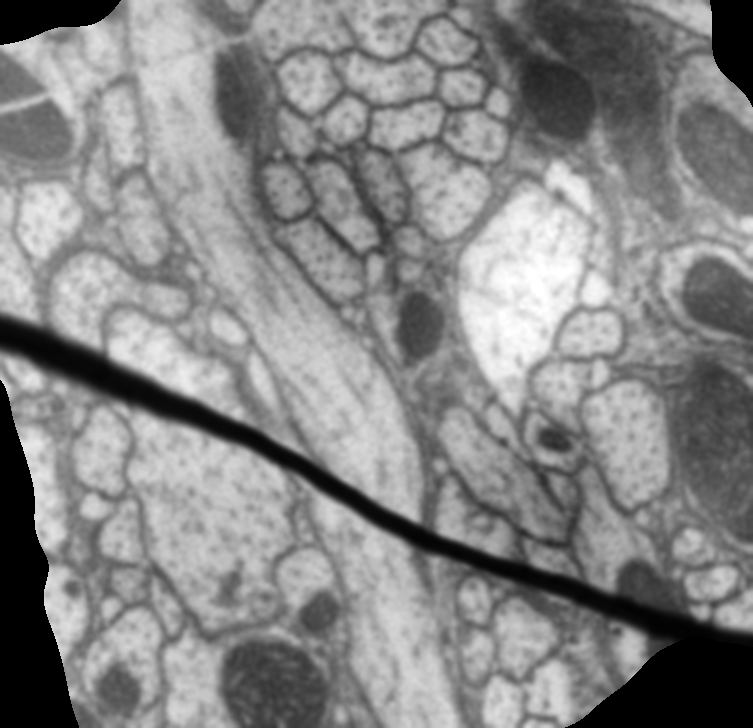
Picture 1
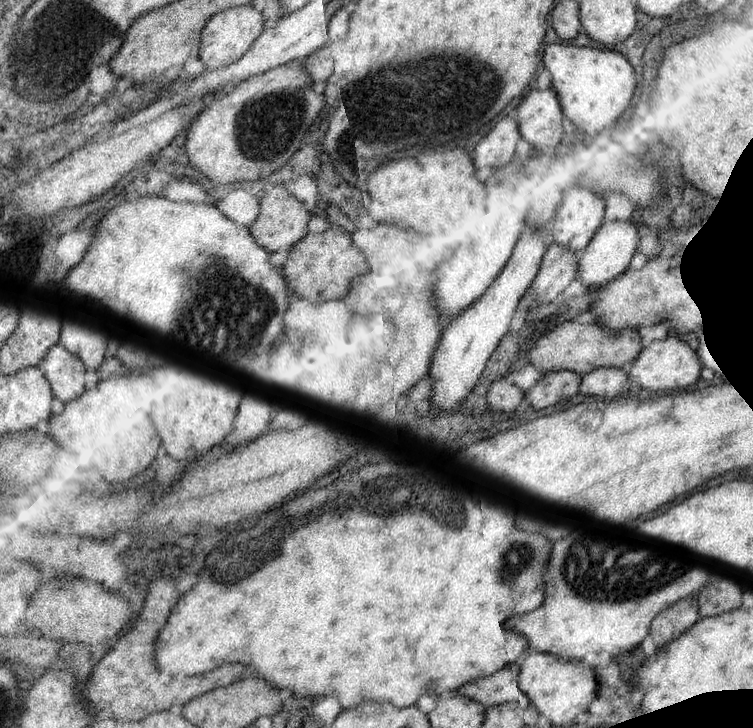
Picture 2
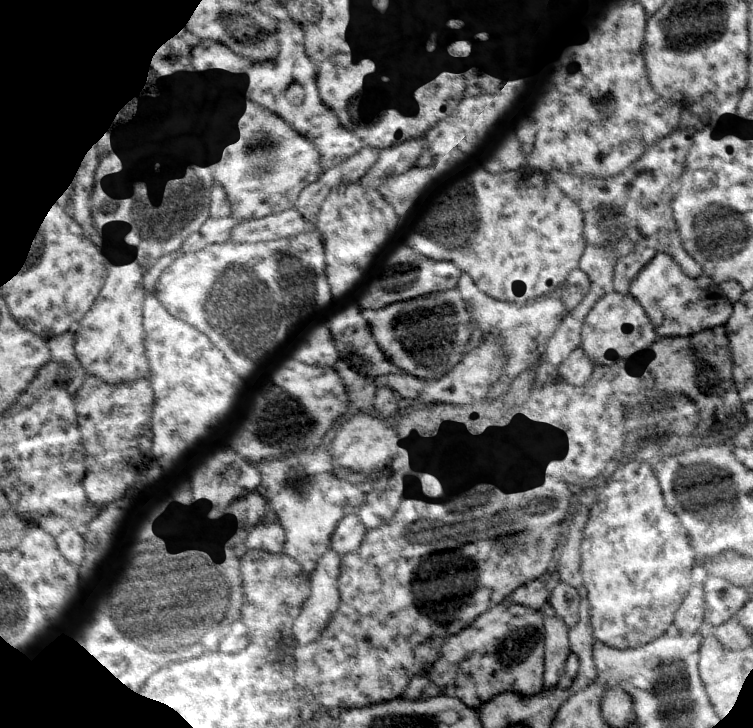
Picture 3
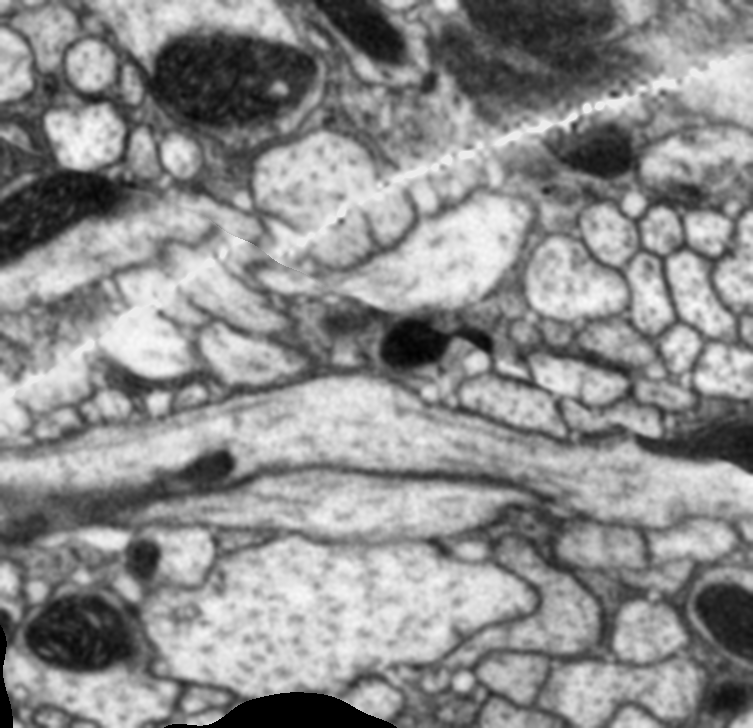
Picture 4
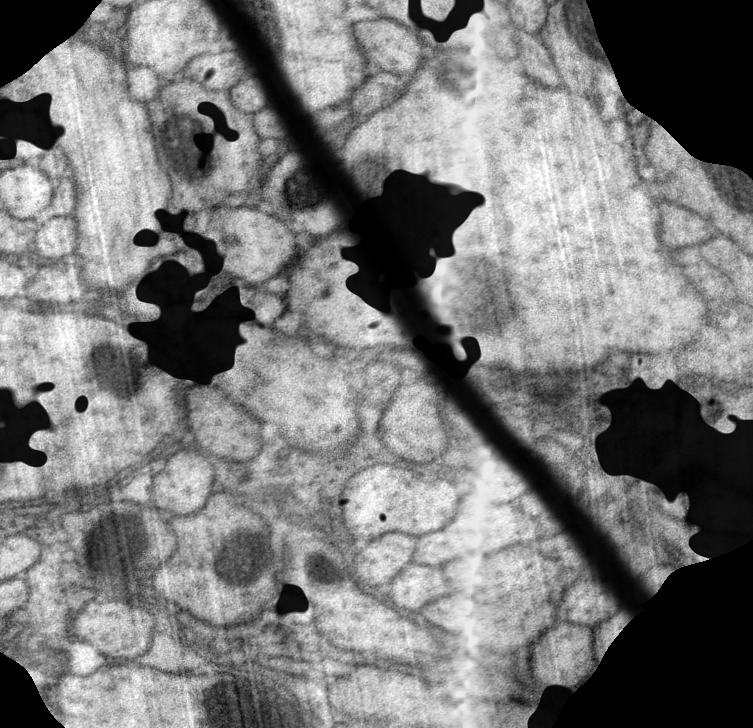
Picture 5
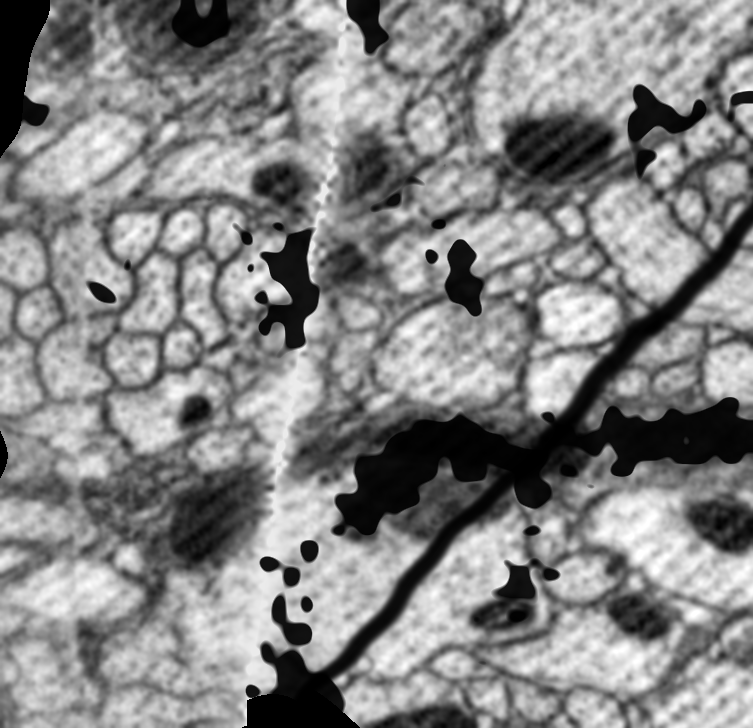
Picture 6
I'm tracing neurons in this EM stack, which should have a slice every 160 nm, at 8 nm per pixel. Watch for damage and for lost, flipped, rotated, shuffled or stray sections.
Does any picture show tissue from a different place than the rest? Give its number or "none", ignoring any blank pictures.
3

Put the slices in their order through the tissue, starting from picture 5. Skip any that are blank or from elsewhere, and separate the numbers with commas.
5, 6, 2, 1, 4

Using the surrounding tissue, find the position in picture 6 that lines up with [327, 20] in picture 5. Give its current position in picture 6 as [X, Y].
[630, 572]

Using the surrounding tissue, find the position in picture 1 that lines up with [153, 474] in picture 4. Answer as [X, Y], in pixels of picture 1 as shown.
[406, 589]

